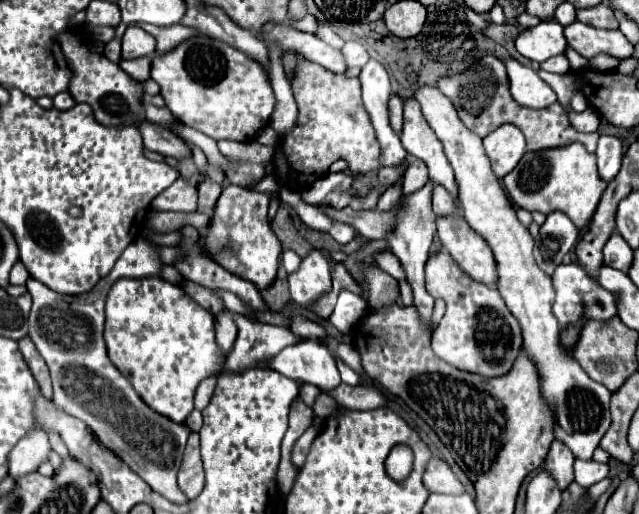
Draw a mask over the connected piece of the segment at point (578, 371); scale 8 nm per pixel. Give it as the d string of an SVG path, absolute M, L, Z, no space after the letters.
M424 85L416 89L414 99L420 103L426 123L444 145L444 153L456 173L458 203L464 209L468 225L490 245L494 253L498 273L496 287L506 307L520 323L524 351L536 365L542 399L546 399L554 415L554 439L560 439L574 453L576 459L592 459L594 449L600 445L600 439L610 427L608 403L612 393L602 383L590 379L588 373L576 363L572 355L568 355L566 347L560 343L560 325L556 323L556 315L552 311L552 279L538 269L532 257L534 239L528 229L516 219L512 203L500 187L498 177L492 173L482 147L482 139L464 127L450 99L444 97L436 87Z

